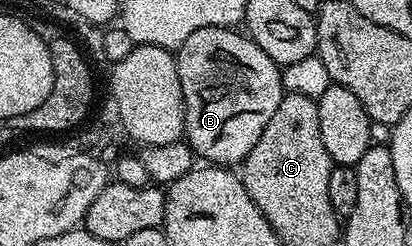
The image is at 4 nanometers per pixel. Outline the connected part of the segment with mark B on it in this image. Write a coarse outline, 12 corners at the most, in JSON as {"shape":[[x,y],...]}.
{"shape":[[234,27],[176,51],[195,158],[234,167],[284,96]]}

